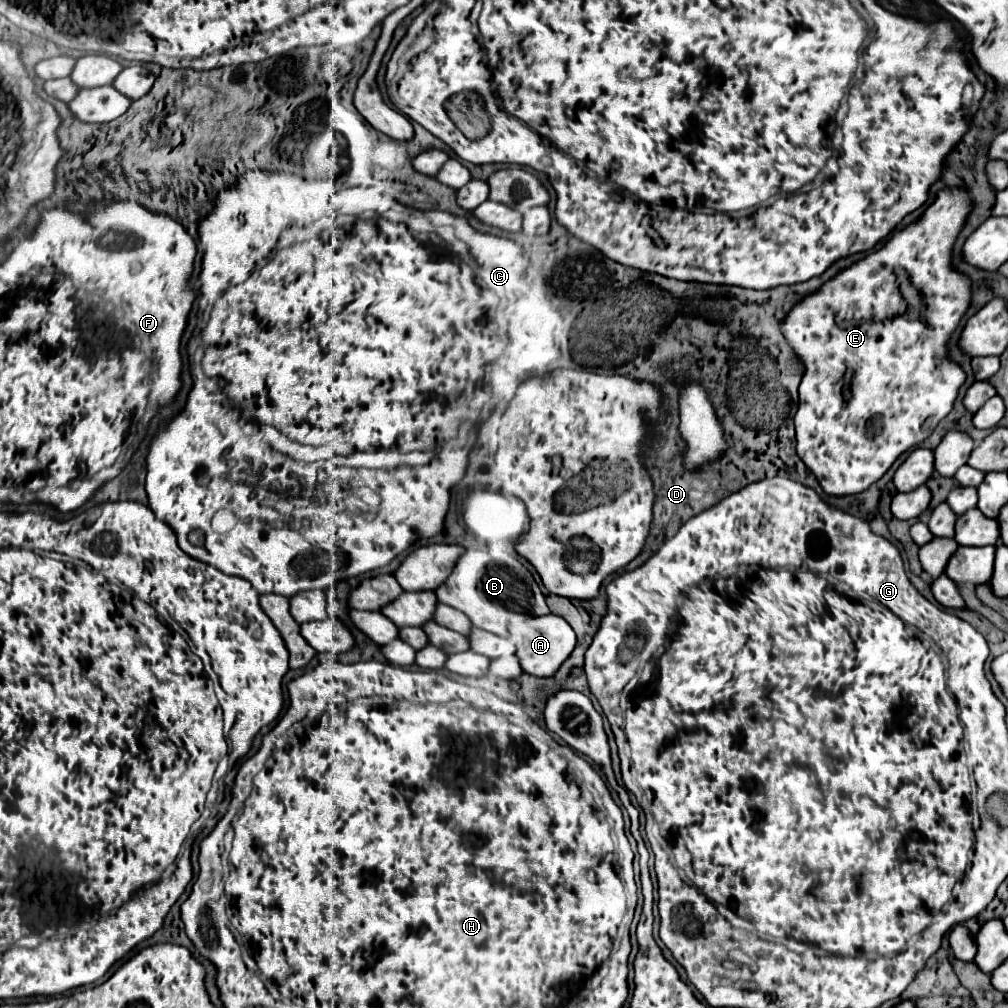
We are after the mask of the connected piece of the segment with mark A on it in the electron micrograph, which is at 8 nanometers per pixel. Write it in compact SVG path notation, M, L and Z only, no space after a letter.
M555 614L523 616L515 626L509 628L509 634L517 642L517 658L521 662L523 672L537 678L553 676L559 670L559 666L569 658L577 642L573 628L561 616L555 616Z

